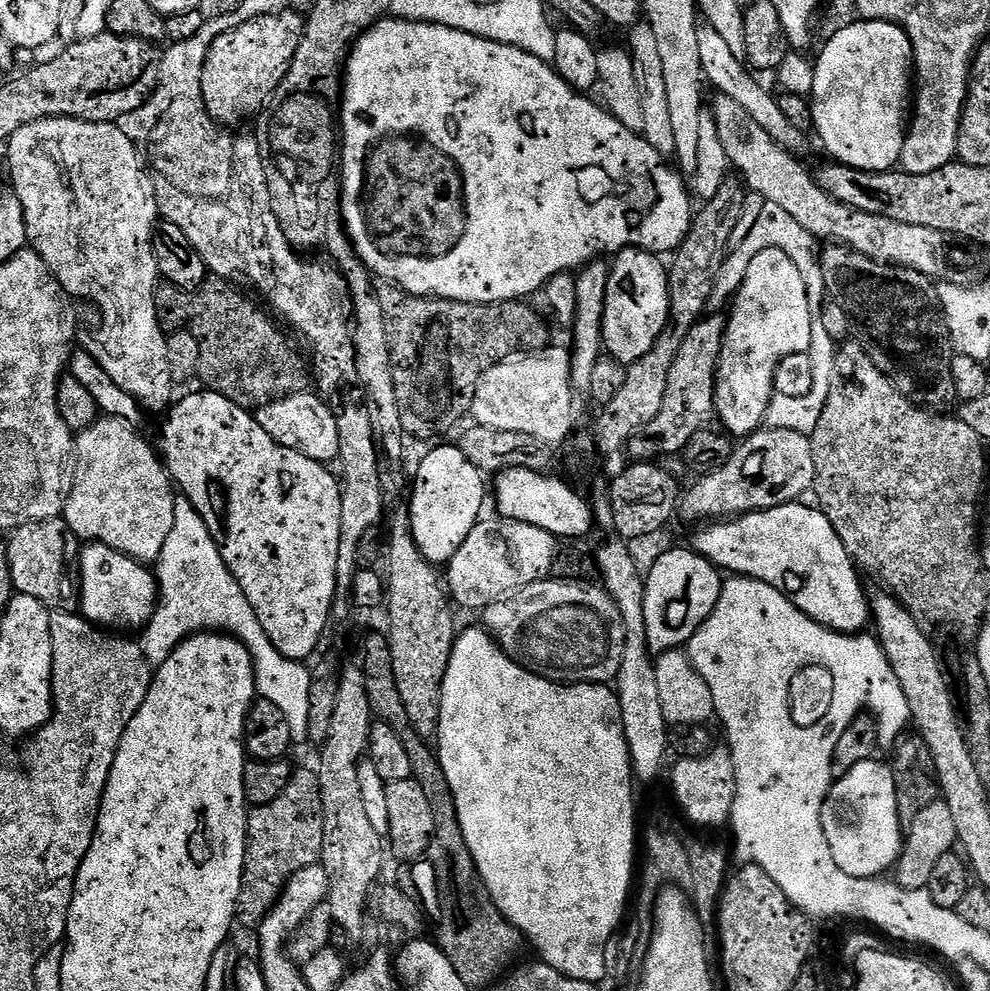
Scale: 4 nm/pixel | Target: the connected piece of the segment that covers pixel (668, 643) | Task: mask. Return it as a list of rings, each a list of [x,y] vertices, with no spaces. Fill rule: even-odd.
[[[691,547],[672,548],[652,564],[644,576],[644,613],[648,651],[653,654],[680,650],[704,625],[706,618],[718,606],[725,577],[721,569],[699,556]]]

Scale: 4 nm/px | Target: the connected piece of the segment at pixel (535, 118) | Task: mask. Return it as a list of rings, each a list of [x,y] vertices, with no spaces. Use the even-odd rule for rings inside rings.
[[[385,18],[367,28],[353,44],[344,69],[344,95],[339,119],[342,147],[338,167],[344,228],[373,277],[405,288],[415,296],[457,300],[463,304],[493,304],[499,300],[532,298],[528,296],[536,291],[539,293],[555,275],[575,273],[585,264],[624,248],[641,248],[653,254],[675,253],[686,238],[694,215],[693,197],[685,177],[671,163],[662,162],[660,152],[654,150],[641,133],[626,130],[626,126],[611,116],[607,108],[595,99],[588,99],[592,98],[571,88],[549,61],[526,54],[526,50],[514,46],[441,24],[427,24],[424,20]]]

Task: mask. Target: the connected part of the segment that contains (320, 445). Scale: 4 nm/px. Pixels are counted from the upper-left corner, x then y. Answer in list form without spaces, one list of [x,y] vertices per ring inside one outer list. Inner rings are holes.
[[[305,390],[275,400],[272,404],[265,404],[255,409],[256,421],[274,438],[276,443],[286,446],[290,450],[298,450],[298,454],[306,454],[306,458],[321,462],[335,461],[340,455],[338,450],[338,422],[337,413],[331,412],[319,395],[311,396],[311,391]]]

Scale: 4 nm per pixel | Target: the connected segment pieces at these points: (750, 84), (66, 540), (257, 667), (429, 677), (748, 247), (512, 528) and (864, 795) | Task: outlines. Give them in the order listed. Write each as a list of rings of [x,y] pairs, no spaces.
[[[705,22],[698,23],[698,51],[702,58],[705,81],[711,87],[713,84],[719,95],[729,96],[734,98],[734,102],[740,103],[745,108],[746,114],[750,114],[750,118],[754,118],[754,122],[758,122],[758,126],[762,126],[762,130],[766,130],[766,134],[770,134],[770,138],[774,138],[774,142],[782,145],[787,152],[800,154],[804,148],[804,140],[806,140],[805,133],[799,132],[797,127],[786,118],[781,101],[776,96],[772,97],[755,80],[757,77],[749,71],[743,61],[734,57],[725,39],[714,30],[714,27]]]
[[[63,518],[54,520],[39,520],[33,524],[24,524],[11,533],[12,541],[6,544],[10,558],[10,574],[13,589],[19,595],[33,596],[43,602],[49,610],[64,610],[78,596],[78,537],[72,533],[70,526]]]
[[[183,494],[176,497],[174,530],[170,530],[166,546],[162,546],[162,554],[154,561],[154,575],[158,589],[156,609],[142,630],[141,636],[144,637],[138,640],[148,663],[159,666],[166,662],[166,658],[170,658],[170,654],[187,636],[195,636],[197,632],[219,632],[235,636],[252,656],[257,693],[282,710],[286,726],[290,726],[293,745],[307,745],[312,681],[312,672],[307,668],[309,665],[286,658],[274,650],[274,642],[266,638],[262,622],[258,622],[254,606],[250,606],[250,598],[242,594],[242,586],[238,586],[234,574],[230,574],[226,562],[222,562],[222,554],[206,522],[202,522],[198,510],[194,510],[192,503]]]
[[[402,510],[392,520],[388,532],[386,528],[386,547],[382,552],[382,568],[386,573],[386,609],[388,608],[388,645],[390,658],[394,662],[394,682],[398,682],[398,695],[402,698],[402,706],[406,706],[406,718],[410,718],[410,726],[425,742],[431,741],[440,728],[440,703],[442,702],[442,682],[452,657],[452,648],[456,644],[458,627],[452,617],[453,601],[442,583],[437,565],[431,564],[423,557],[422,550],[414,540],[411,532],[411,518]]]
[[[766,203],[762,209],[762,214],[758,217],[758,222],[755,222],[754,226],[751,227],[750,234],[747,234],[738,249],[729,251],[728,255],[725,256],[724,264],[720,268],[718,278],[714,278],[714,290],[710,290],[707,311],[712,314],[723,313],[731,305],[737,290],[740,289],[740,284],[744,281],[744,275],[750,266],[750,262],[754,262],[754,258],[758,258],[758,254],[762,250],[770,250],[771,248],[782,250],[782,254],[786,254],[786,258],[790,258],[790,262],[794,262],[798,266],[798,274],[802,274],[802,282],[806,282],[806,298],[810,302],[810,314],[813,319],[810,322],[810,355],[813,362],[813,386],[811,386],[810,392],[805,397],[788,398],[777,394],[773,395],[772,401],[768,403],[768,409],[764,412],[764,424],[769,429],[777,428],[778,430],[790,430],[791,432],[810,434],[818,426],[818,418],[822,418],[822,409],[824,409],[824,403],[830,394],[830,374],[834,370],[834,362],[836,361],[838,351],[837,341],[832,340],[830,334],[826,334],[824,325],[820,320],[822,318],[822,306],[826,302],[826,293],[818,255],[818,244],[814,237],[806,230],[802,230],[802,226],[798,226],[797,220],[792,215],[786,214],[786,210]]]
[[[481,519],[452,560],[446,564],[446,588],[451,599],[464,608],[483,610],[509,594],[545,579],[558,551],[557,537],[538,526],[517,520]]]
[[[880,758],[858,762],[854,770],[839,777],[828,789],[822,806],[822,830],[830,842],[834,862],[842,866],[847,876],[863,880],[879,877],[900,859],[905,833],[901,831],[898,798],[891,767]]]

